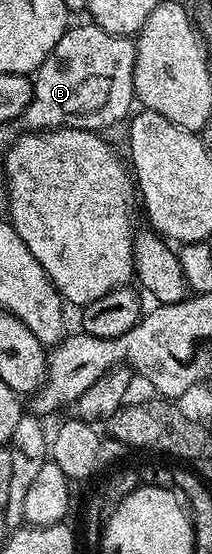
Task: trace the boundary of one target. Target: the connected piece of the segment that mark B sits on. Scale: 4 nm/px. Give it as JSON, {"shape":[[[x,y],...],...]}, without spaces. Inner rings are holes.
{"shape":[[[91,21],[77,27],[76,24],[69,26],[34,73],[32,100],[20,114],[19,126],[22,125],[24,131],[57,131],[60,127],[73,127],[104,133],[115,123],[123,124],[129,118],[136,98],[135,60],[136,45],[129,36],[106,33],[106,29]]]}

